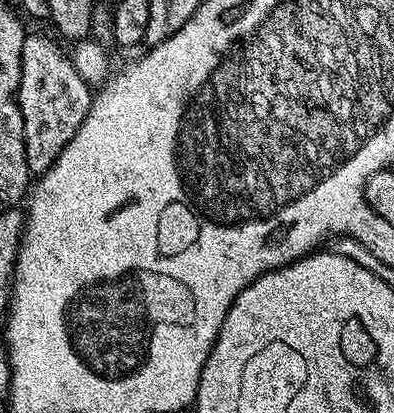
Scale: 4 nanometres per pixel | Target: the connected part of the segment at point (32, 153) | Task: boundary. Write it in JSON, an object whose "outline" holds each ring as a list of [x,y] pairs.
{"outline":[[[42,34],[25,35],[16,98],[23,118],[24,153],[31,175],[43,175],[57,160],[86,120],[93,95],[91,85],[74,70],[71,57],[52,39]]]}

